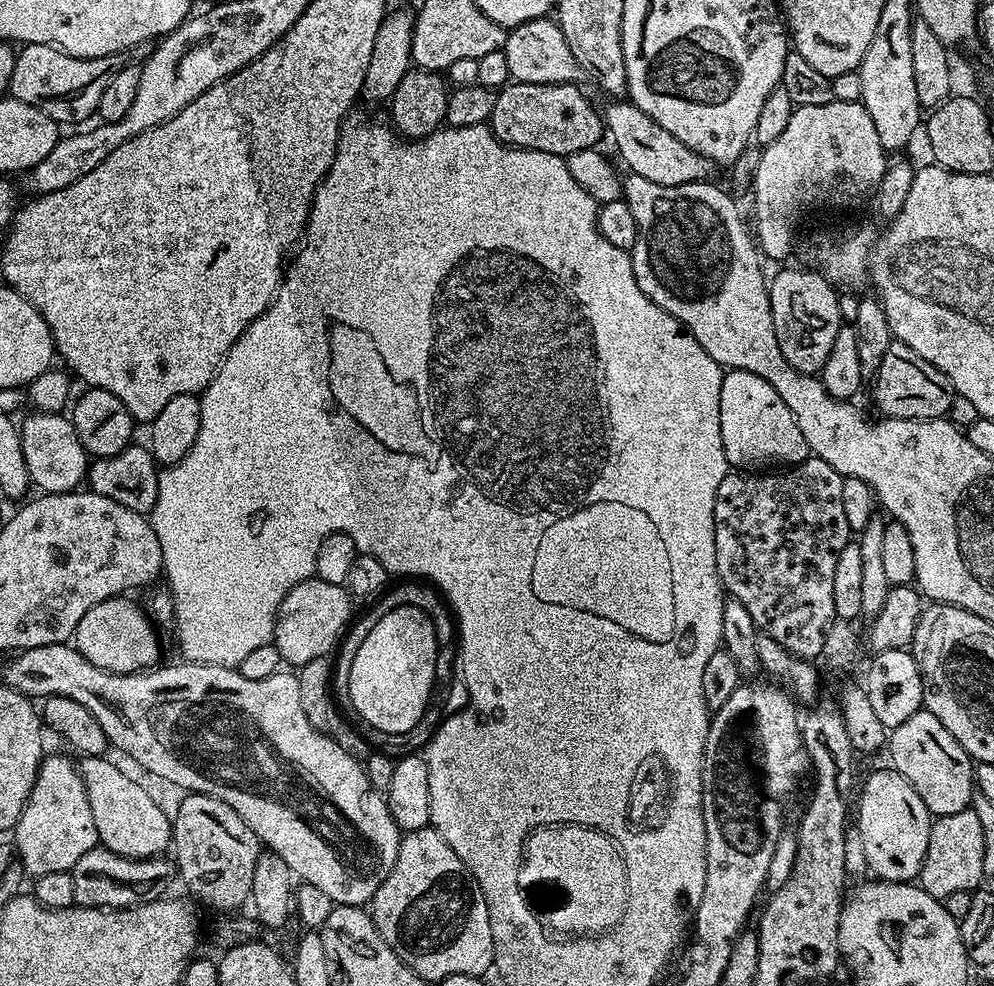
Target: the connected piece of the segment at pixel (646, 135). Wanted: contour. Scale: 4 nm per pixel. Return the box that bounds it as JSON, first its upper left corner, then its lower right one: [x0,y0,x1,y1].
[603,102,714,186]

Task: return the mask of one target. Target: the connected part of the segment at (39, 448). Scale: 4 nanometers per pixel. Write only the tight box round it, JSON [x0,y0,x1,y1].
[19,412,90,494]

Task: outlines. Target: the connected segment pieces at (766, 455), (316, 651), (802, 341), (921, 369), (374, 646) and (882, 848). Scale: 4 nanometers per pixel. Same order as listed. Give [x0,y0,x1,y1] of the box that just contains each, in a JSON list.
[[720,368,810,470],[274,578,353,666],[768,268,842,374],[871,342,954,420],[348,606,437,734],[854,766,933,884]]

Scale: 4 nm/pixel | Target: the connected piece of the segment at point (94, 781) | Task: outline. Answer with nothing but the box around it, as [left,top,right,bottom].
[78,756,172,860]

